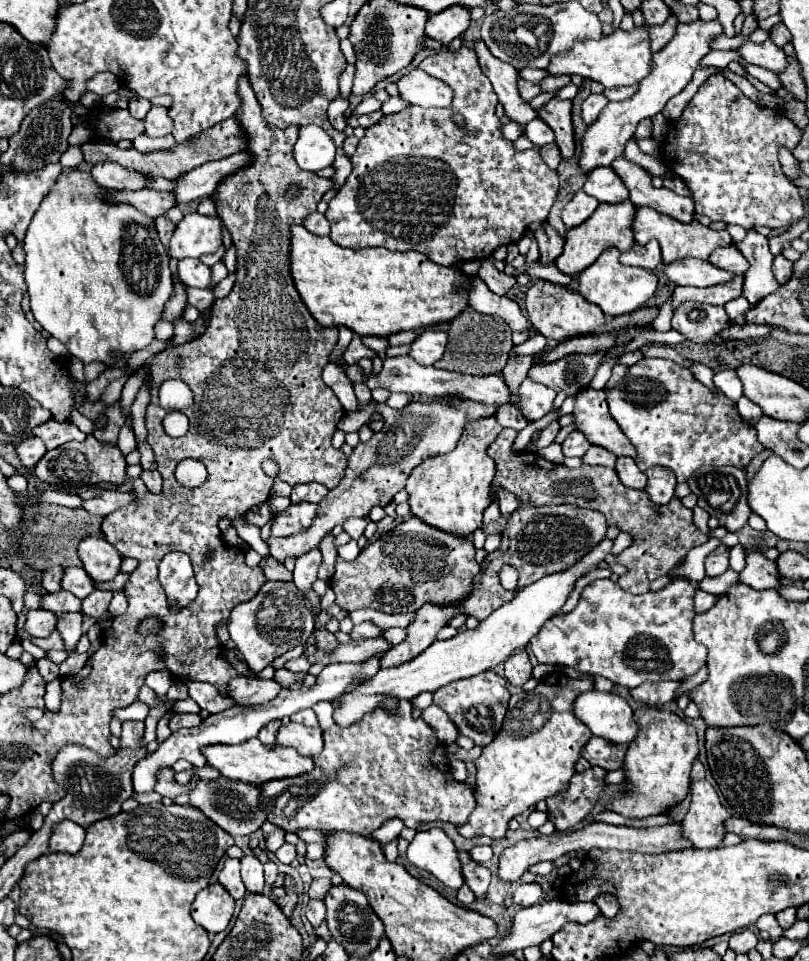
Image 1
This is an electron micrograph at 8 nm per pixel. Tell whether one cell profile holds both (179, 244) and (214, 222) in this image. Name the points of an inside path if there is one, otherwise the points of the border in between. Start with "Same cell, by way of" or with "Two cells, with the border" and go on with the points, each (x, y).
Same cell, by way of (194, 231)

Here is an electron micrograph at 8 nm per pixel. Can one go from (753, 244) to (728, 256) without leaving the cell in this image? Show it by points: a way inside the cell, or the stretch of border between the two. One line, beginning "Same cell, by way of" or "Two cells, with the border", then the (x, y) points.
Two cells, with the border (734, 243), (735, 246), (742, 252), (742, 255), (746, 256), (746, 259), (749, 263), (749, 268), (747, 268), (746, 274), (744, 276)

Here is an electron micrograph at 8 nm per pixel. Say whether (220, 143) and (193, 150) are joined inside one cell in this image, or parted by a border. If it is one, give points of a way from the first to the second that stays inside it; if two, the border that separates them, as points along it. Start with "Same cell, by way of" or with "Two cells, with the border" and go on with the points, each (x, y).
Same cell, by way of (207, 143)

